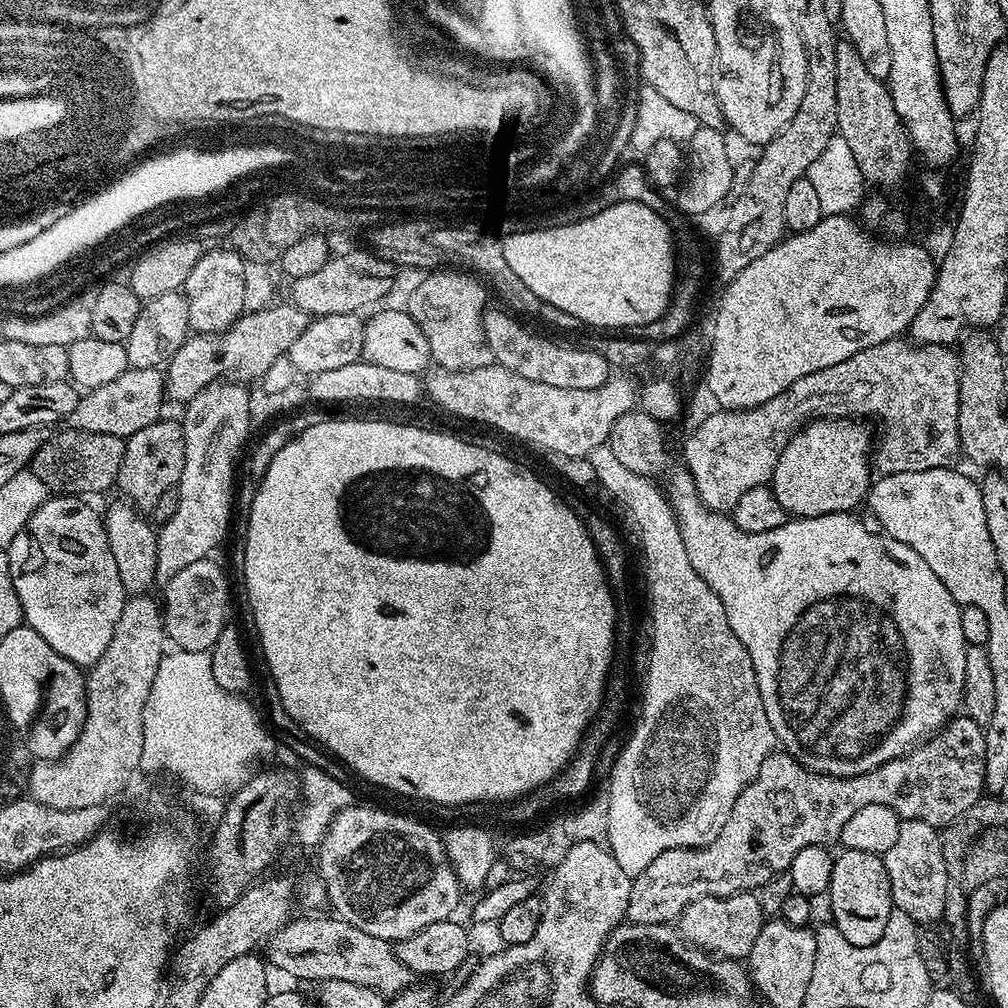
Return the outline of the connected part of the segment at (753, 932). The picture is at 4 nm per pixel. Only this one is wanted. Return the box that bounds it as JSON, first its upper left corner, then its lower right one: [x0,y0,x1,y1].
[678,892,765,961]

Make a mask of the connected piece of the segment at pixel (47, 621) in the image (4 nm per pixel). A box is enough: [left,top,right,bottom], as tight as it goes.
[6,494,126,666]

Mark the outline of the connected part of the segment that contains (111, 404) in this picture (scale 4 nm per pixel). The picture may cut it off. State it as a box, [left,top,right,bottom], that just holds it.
[66,366,166,437]

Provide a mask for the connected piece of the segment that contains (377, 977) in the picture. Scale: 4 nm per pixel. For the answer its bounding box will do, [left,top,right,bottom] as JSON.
[266,914,414,998]

